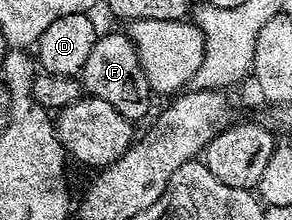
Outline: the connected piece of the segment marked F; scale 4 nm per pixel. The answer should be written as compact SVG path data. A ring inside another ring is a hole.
M101 32L78 77L87 96L106 99L106 103L110 103L114 111L121 113L130 122L139 123L152 109L152 88L146 79L146 71L142 71L136 46L125 32Z

